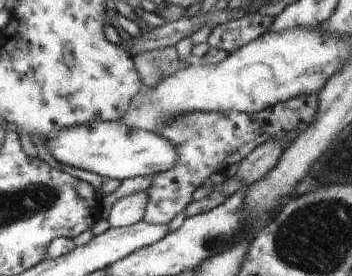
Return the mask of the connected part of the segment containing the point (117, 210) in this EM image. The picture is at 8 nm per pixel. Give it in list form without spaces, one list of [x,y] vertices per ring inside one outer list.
[[[146,191],[128,195],[123,199],[118,199],[110,209],[107,220],[112,228],[122,228],[139,223],[144,216],[145,208],[148,204]]]

